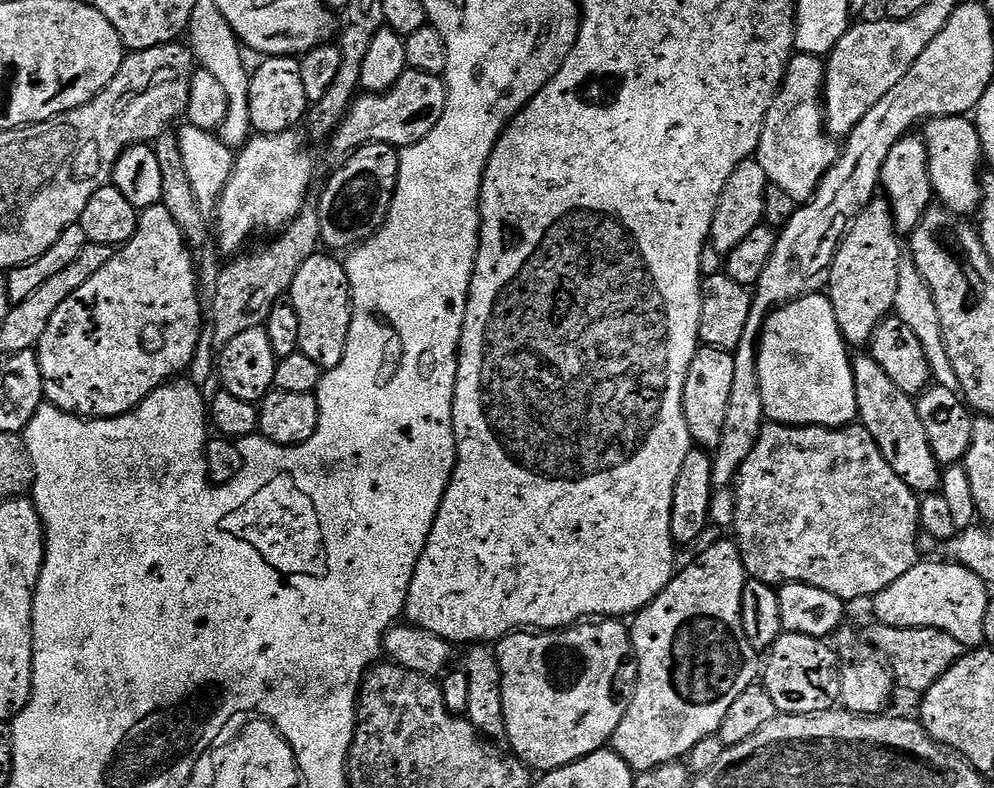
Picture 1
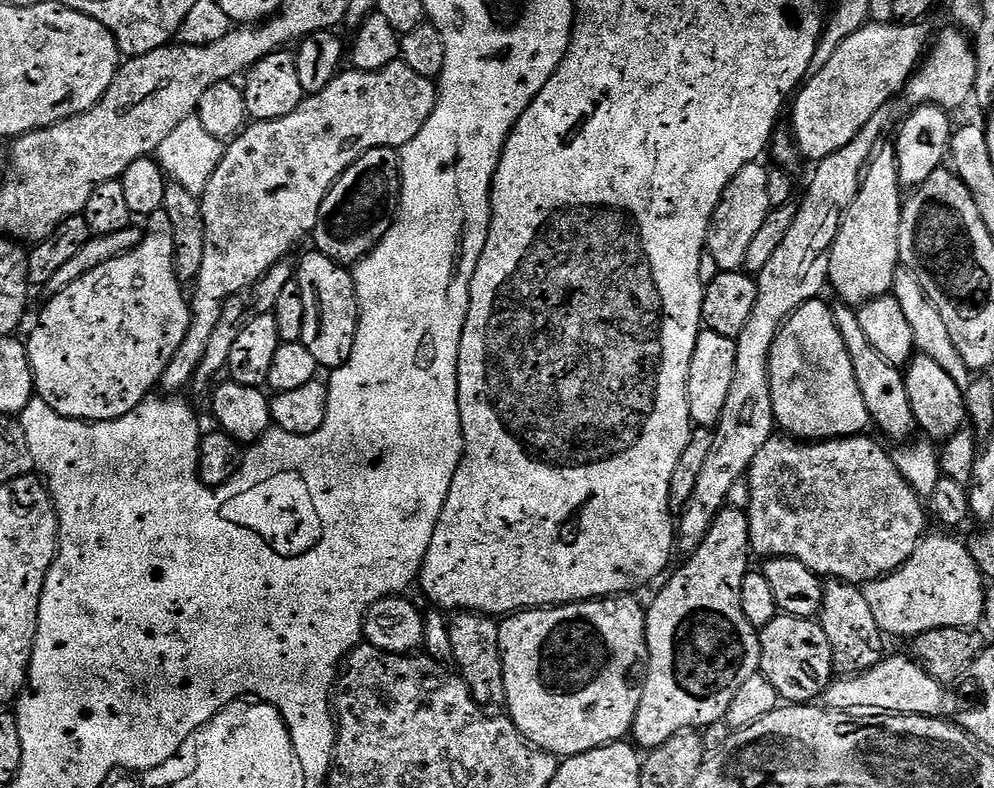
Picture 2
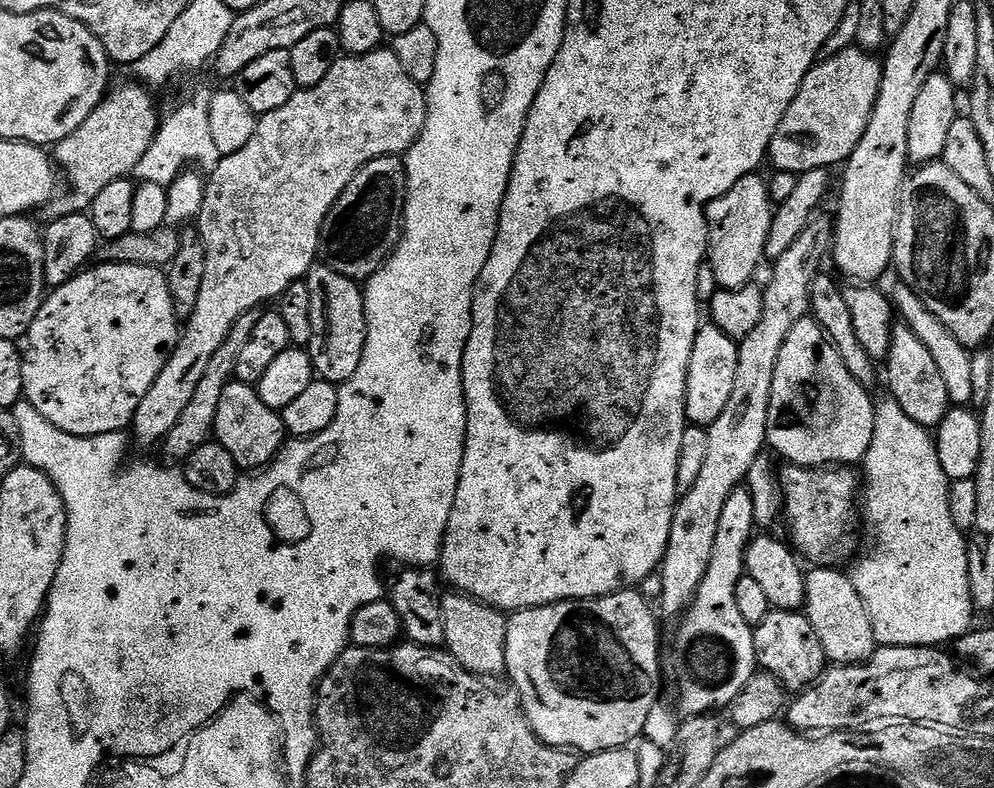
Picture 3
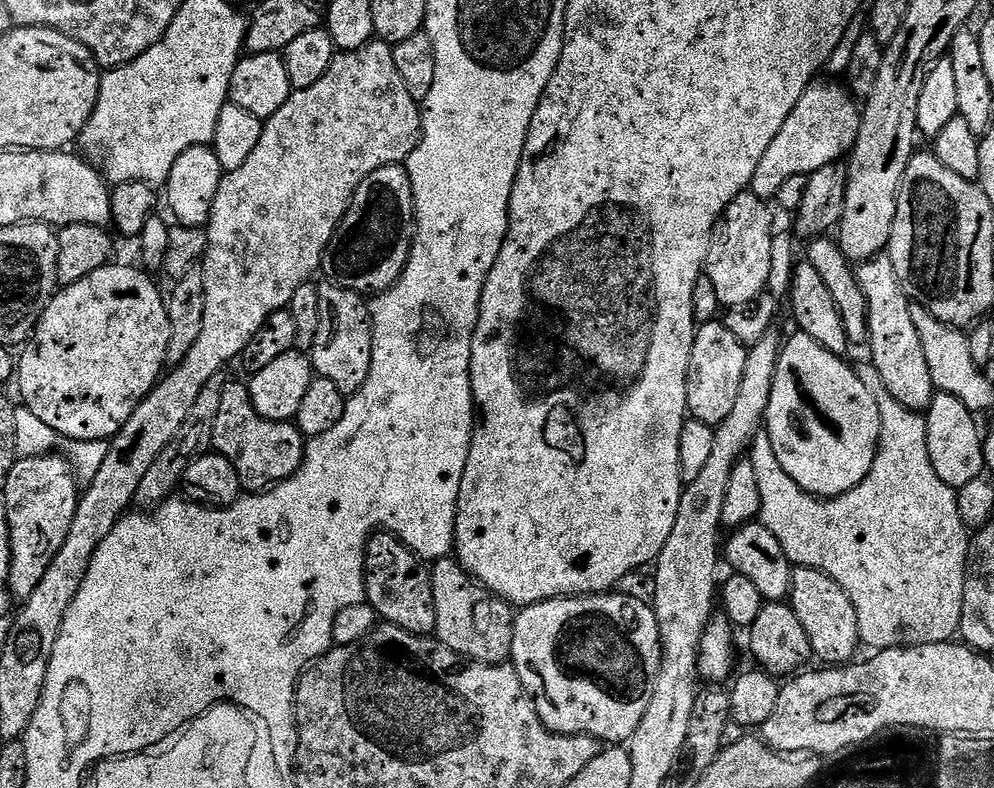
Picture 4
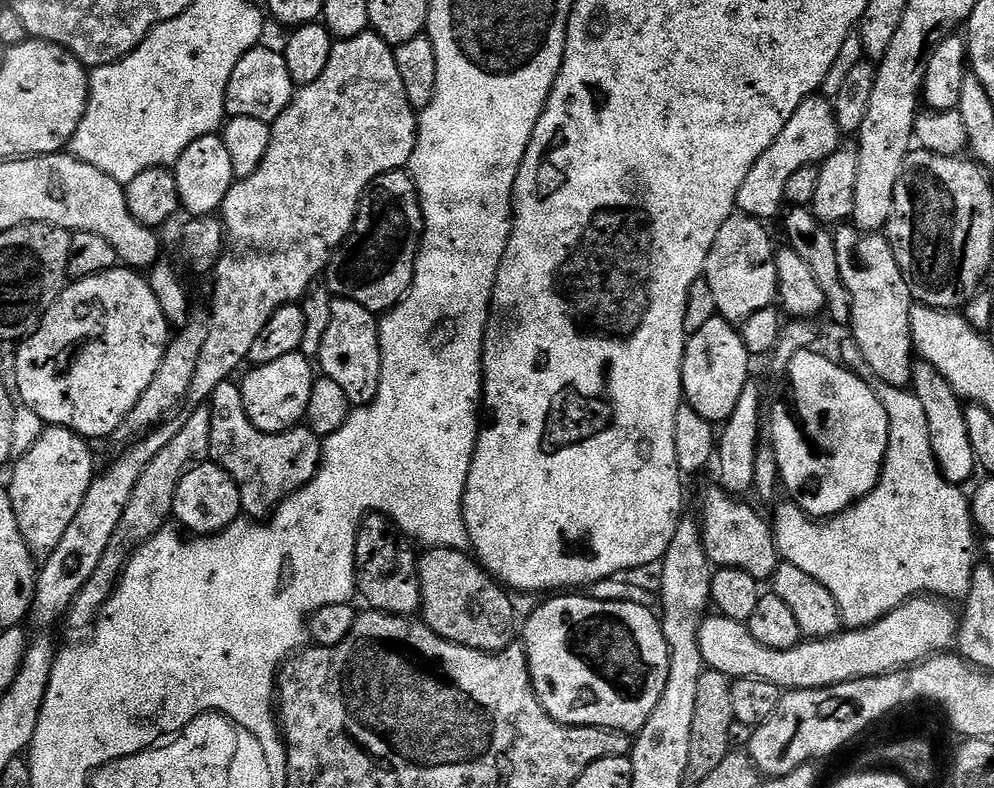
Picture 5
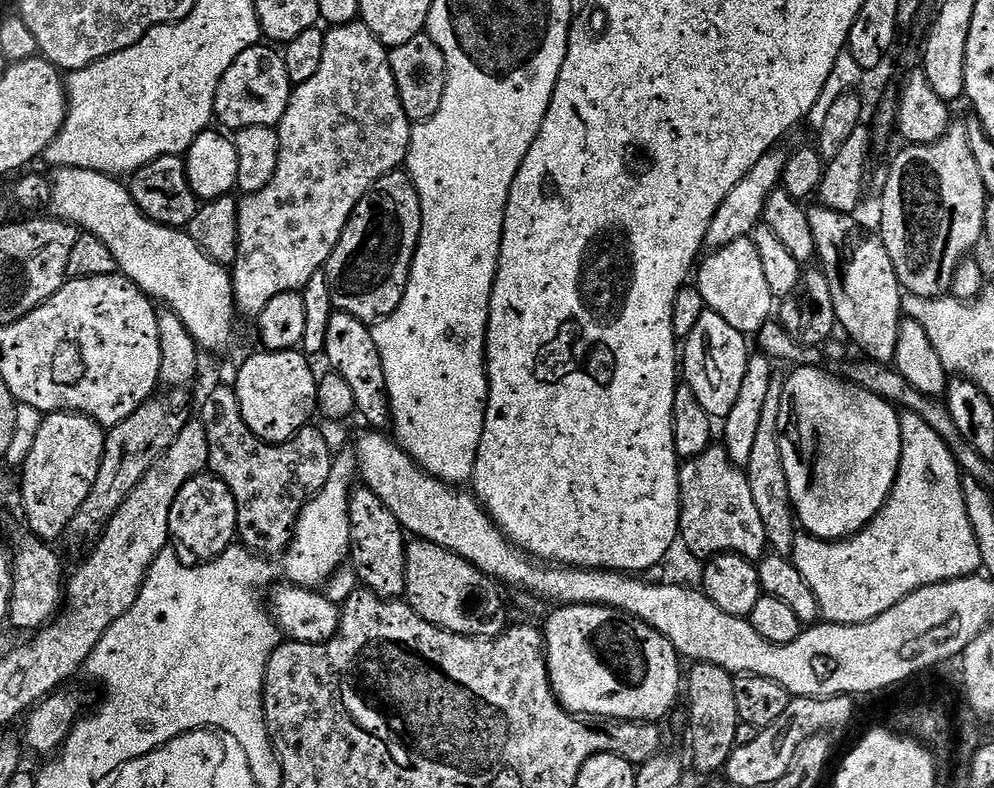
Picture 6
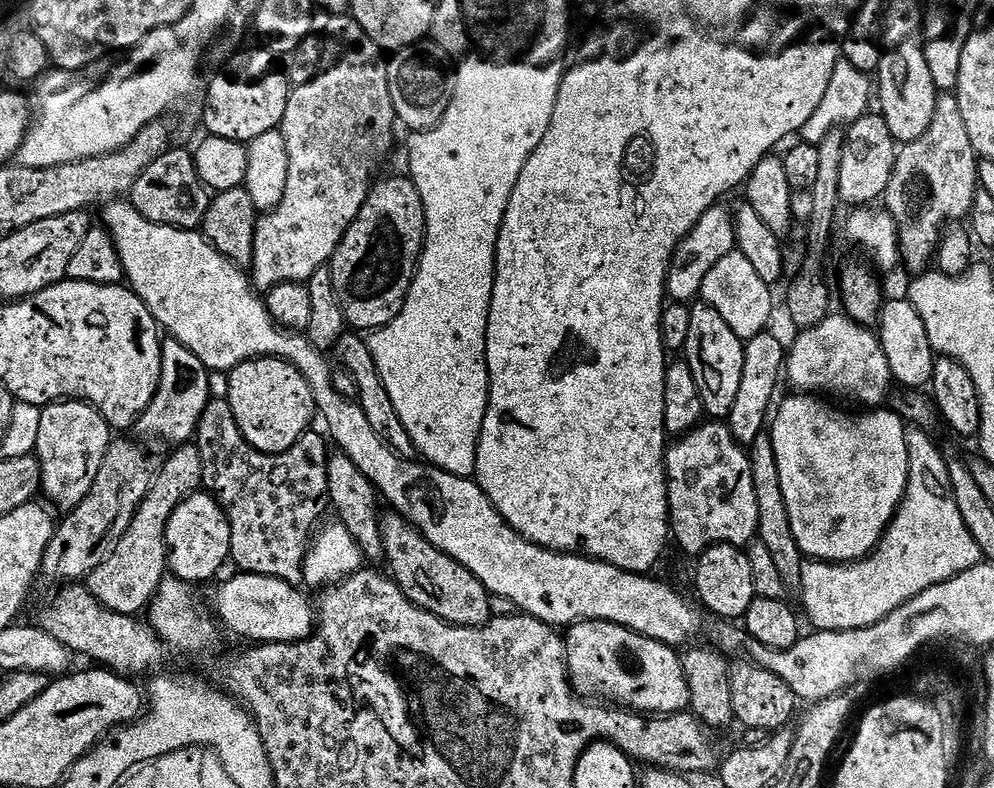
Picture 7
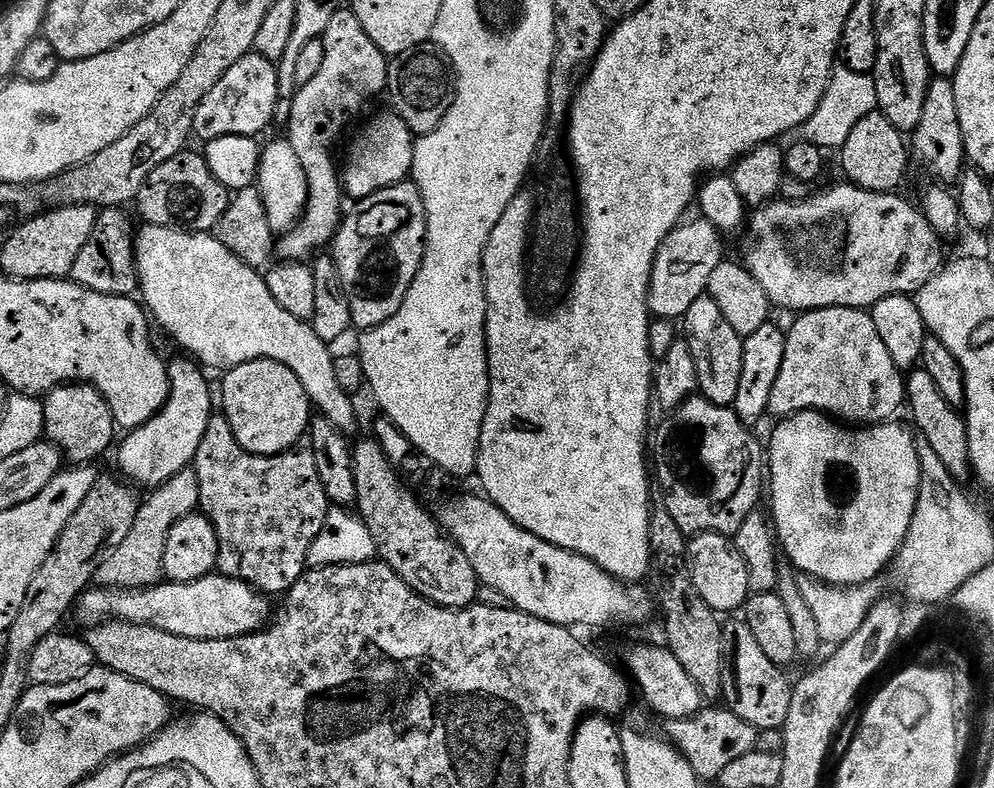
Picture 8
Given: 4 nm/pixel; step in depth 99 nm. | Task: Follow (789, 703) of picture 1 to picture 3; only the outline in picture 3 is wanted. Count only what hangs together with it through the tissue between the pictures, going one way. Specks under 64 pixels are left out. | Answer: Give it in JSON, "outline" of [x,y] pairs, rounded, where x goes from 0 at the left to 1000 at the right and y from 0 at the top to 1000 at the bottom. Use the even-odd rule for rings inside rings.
{"outline":[[[808,775],[773,777],[771,784],[758,796],[757,808],[762,844],[783,860],[785,869],[794,879],[804,881],[810,873],[816,873],[831,852],[834,835],[827,825],[827,815],[823,815],[823,805],[819,805],[819,794],[815,794]]]}

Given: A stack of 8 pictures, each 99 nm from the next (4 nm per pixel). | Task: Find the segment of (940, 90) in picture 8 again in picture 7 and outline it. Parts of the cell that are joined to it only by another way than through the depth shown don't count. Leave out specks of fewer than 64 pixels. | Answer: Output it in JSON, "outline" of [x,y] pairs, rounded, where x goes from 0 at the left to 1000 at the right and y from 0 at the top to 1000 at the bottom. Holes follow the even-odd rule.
{"outline":[[[943,121],[936,165],[924,180],[915,180],[902,192],[899,221],[887,250],[888,263],[901,283],[908,339],[913,339],[918,348],[926,348],[939,334],[951,289],[973,275],[983,237],[984,199],[968,151],[968,140],[964,140],[961,121]]]}

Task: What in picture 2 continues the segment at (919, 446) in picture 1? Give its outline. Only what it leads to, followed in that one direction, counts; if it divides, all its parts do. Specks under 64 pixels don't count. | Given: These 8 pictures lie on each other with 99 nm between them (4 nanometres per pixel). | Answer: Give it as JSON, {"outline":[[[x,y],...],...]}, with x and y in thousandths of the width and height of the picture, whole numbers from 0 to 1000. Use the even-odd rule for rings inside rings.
{"outline":[[[841,383],[836,387],[843,419],[855,449],[855,459],[859,464],[859,480],[863,485],[863,495],[867,495],[867,510],[871,510],[873,532],[878,539],[882,538],[897,558],[909,558],[922,543],[922,532],[915,515],[915,500],[911,495],[909,472],[901,467],[879,439],[875,439],[875,429],[867,420],[865,402],[858,387]]]}

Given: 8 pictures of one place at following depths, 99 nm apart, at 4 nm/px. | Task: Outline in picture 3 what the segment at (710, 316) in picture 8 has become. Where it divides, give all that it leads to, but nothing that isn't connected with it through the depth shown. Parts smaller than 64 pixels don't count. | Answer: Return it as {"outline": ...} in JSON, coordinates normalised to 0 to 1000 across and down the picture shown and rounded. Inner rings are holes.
{"outline":[[[709,410],[698,429],[698,444],[694,449],[694,464],[690,475],[690,505],[688,506],[688,527],[691,537],[696,541],[711,541],[722,536],[726,520],[730,520],[734,510],[734,499],[738,495],[738,478],[742,476],[742,444],[743,435],[736,431],[726,419],[722,419],[719,411]]]}

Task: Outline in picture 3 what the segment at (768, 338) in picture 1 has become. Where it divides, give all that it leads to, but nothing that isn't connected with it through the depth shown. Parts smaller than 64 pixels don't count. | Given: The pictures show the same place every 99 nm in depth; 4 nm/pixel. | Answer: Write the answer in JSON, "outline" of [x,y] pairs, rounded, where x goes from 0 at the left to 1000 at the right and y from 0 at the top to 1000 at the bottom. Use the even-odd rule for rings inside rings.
{"outline":[[[810,404],[799,409],[799,419],[791,424],[791,434],[787,434],[787,444],[783,449],[783,464],[779,464],[779,490],[777,491],[777,504],[775,505],[775,525],[773,527],[773,562],[772,567],[776,570],[782,580],[786,579],[786,585],[801,589],[805,594],[828,595],[830,591],[861,591],[868,585],[870,576],[875,571],[875,561],[879,551],[879,536],[881,534],[881,513],[879,508],[873,504],[874,494],[870,489],[864,487],[855,475],[851,459],[843,449],[833,425],[827,419],[823,407]]]}

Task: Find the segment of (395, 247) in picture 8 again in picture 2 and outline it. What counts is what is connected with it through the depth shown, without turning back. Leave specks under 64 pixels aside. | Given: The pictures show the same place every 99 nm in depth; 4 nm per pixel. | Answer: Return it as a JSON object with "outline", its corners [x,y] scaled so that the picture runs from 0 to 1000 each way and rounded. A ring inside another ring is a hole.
{"outline":[[[377,188],[357,206],[338,228],[338,235],[328,246],[322,263],[318,293],[316,296],[317,319],[328,322],[328,327],[338,330],[347,338],[357,336],[371,325],[384,307],[384,302],[398,280],[398,266],[402,261],[402,195],[396,188]]]}

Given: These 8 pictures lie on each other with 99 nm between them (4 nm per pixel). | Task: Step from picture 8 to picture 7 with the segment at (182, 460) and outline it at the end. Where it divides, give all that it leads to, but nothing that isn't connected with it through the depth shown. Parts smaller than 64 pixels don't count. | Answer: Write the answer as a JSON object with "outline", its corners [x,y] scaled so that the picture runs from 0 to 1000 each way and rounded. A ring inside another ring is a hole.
{"outline":[[[172,429],[162,435],[163,475],[159,485],[159,495],[151,510],[149,519],[141,527],[135,539],[138,555],[149,558],[166,558],[169,566],[180,566],[190,562],[197,552],[197,542],[203,530],[203,520],[207,520],[210,508],[214,506],[211,468],[204,462],[192,444],[187,444],[183,434]]]}

